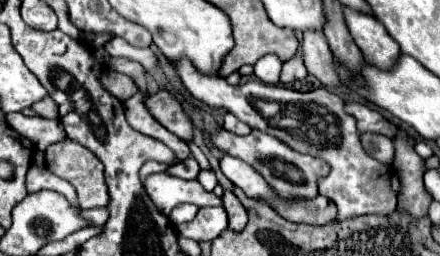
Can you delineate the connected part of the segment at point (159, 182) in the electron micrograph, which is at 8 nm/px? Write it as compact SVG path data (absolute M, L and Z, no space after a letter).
M161 172L145 178L143 184L149 198L165 214L169 214L179 204L195 204L199 208L221 206L221 200L213 192L207 192L197 180L183 180Z

